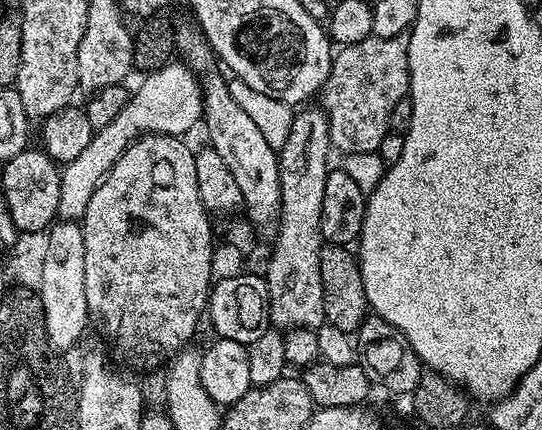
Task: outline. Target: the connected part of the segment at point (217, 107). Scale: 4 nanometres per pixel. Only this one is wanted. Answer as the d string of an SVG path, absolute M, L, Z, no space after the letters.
M191 24L191 26L179 25L175 29L174 40L181 61L185 62L195 74L200 76L200 81L204 87L202 92L202 112L204 127L206 126L206 134L211 140L209 143L220 158L224 160L224 164L228 164L228 172L232 172L232 176L240 188L244 212L250 216L250 218L248 217L249 223L258 234L262 233L266 237L266 240L273 239L278 229L278 217L280 216L278 150L271 146L271 144L268 144L263 133L260 132L259 128L256 128L256 123L252 120L252 117L247 112L244 112L240 104L233 99L228 85L227 75L221 69L218 69L219 71L214 70L214 66L216 67L214 51L211 50L210 45L206 42L206 38L202 35L202 31L198 26L194 24Z

